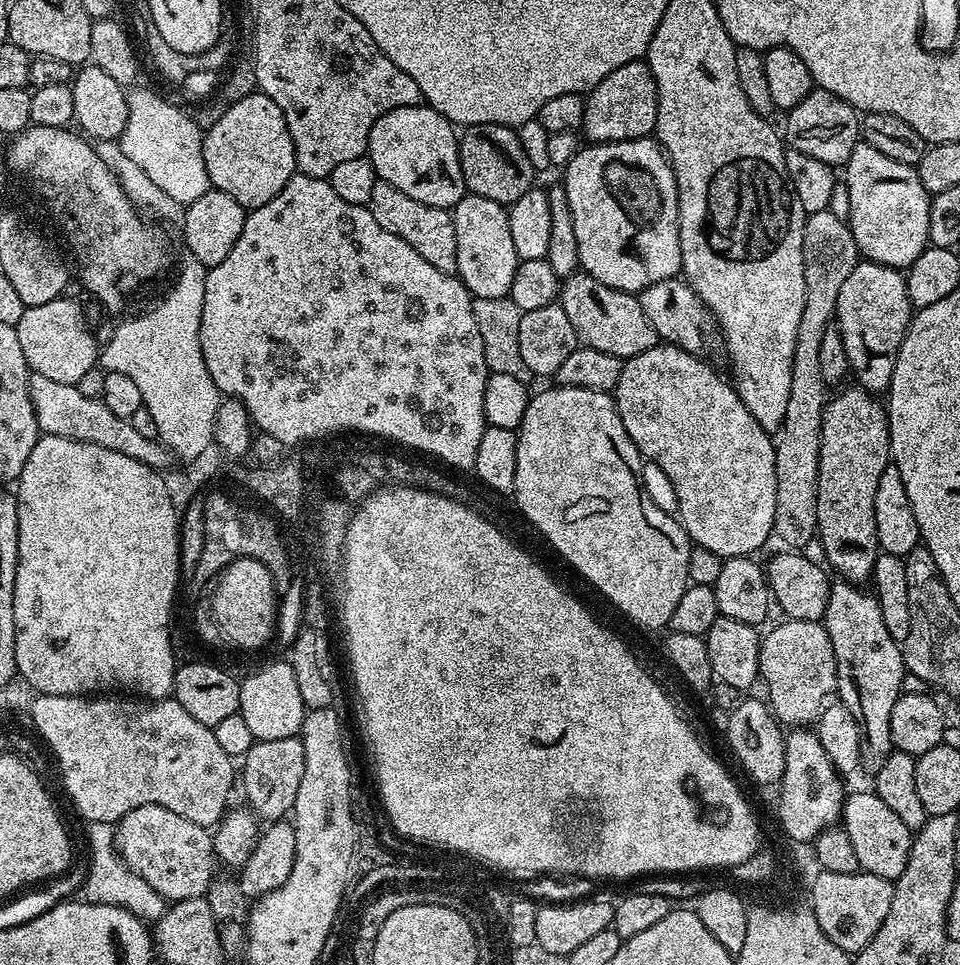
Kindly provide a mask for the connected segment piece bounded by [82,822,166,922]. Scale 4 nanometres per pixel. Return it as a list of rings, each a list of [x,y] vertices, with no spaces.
[[[106,822],[89,823],[88,840],[92,843],[92,857],[88,860],[88,877],[84,880],[83,899],[90,904],[105,904],[130,910],[145,922],[160,920],[166,911],[166,901],[134,870],[128,868],[114,843],[113,825]]]

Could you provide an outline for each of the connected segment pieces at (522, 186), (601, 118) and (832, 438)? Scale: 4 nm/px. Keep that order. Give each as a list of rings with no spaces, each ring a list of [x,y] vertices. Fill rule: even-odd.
[[[469,124],[459,133],[462,178],[465,189],[471,195],[510,206],[534,187],[535,180],[532,179],[536,172],[518,133],[516,128],[501,124]]]
[[[643,59],[618,66],[614,74],[602,78],[598,86],[587,93],[584,102],[584,126],[582,136],[594,144],[609,144],[623,140],[643,140],[656,131],[658,98],[652,71]]]
[[[844,386],[836,397],[824,405],[822,438],[818,454],[818,498],[816,499],[816,535],[818,544],[824,547],[827,567],[837,577],[849,582],[864,582],[871,577],[876,557],[881,555],[878,542],[878,526],[874,526],[874,493],[878,490],[878,478],[890,463],[890,438],[888,437],[888,413],[873,393],[859,386]]]

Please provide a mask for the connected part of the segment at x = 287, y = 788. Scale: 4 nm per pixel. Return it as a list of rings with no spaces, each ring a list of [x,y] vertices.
[[[299,735],[255,741],[242,758],[242,764],[244,773],[241,776],[239,773],[238,780],[244,783],[244,796],[252,815],[264,822],[287,817],[298,798],[298,785],[302,783],[304,751]]]

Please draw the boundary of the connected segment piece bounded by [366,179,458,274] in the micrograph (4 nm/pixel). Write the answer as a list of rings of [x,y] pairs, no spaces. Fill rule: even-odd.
[[[377,179],[366,207],[370,210],[370,214],[374,214],[374,219],[378,221],[378,226],[382,226],[382,230],[390,230],[390,234],[398,234],[398,238],[414,246],[414,250],[418,250],[418,254],[422,254],[422,258],[426,258],[430,266],[438,266],[438,270],[449,274],[455,273],[458,242],[449,209],[426,206],[426,202],[414,202],[410,194],[402,194],[402,190],[390,186],[381,179]]]

